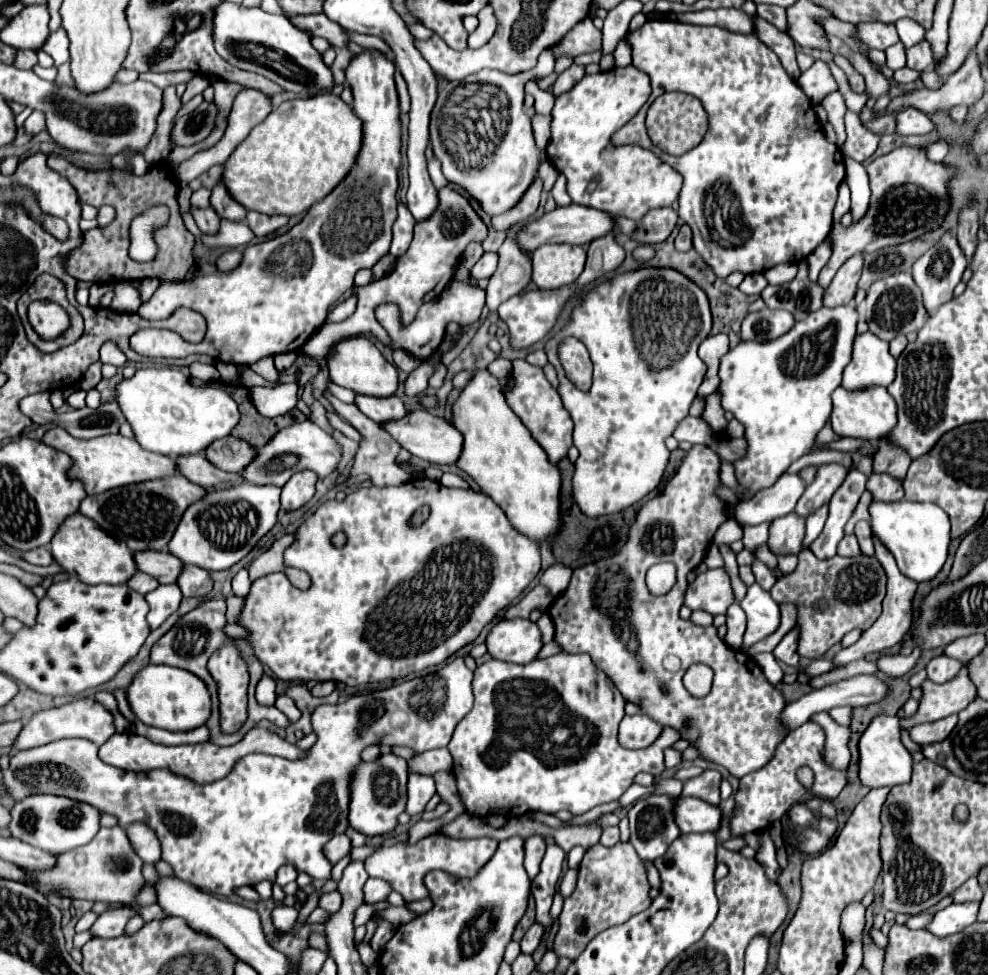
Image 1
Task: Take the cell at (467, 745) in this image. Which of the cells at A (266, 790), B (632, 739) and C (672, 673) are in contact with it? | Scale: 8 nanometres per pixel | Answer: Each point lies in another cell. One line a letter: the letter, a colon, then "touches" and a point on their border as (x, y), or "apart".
A: touches (468, 712)
B: touches (628, 748)
C: touches (600, 671)

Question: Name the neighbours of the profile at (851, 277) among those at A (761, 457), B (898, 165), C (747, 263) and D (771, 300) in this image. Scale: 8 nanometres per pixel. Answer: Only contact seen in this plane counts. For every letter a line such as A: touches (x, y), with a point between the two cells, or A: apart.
A: touches (837, 306)
B: touches (842, 264)
C: apart
D: touches (823, 297)

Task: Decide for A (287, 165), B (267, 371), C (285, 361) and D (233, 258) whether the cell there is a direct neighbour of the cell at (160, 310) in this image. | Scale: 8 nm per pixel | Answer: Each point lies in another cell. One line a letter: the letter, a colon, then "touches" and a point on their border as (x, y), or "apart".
A: touches (356, 158)
B: touches (260, 358)
C: touches (285, 351)
D: touches (234, 268)

